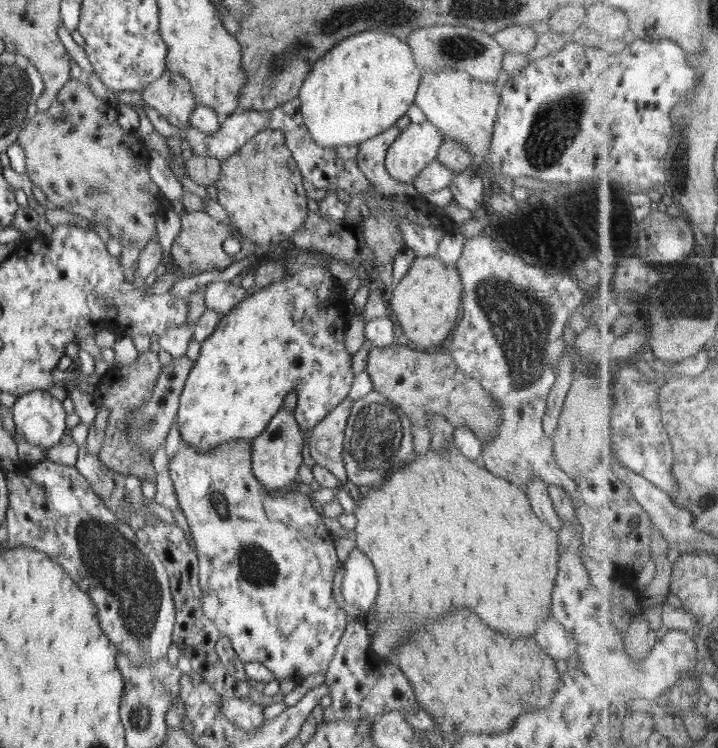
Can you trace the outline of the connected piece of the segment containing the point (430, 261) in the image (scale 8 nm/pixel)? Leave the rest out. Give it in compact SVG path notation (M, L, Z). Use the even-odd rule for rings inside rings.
M415 257L406 276L397 282L387 294L389 312L396 314L396 322L404 331L409 342L430 348L438 347L446 336L452 332L458 314L461 314L463 286L459 270L454 266L446 266L440 258Z

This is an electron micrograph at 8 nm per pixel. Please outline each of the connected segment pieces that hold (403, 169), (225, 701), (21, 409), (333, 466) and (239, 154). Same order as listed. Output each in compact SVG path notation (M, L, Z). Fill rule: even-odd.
M427 119L424 124L421 123L419 126L413 124L403 130L398 139L388 147L387 156L385 157L385 167L388 174L398 182L414 182L414 179L423 168L436 159L438 147L442 145L443 141L442 132L439 132Z
M222 697L220 714L232 724L249 732L259 732L265 723L264 706L252 700L237 697Z
M43 389L18 397L12 414L16 433L45 450L61 443L68 432L63 403Z
M346 398L311 430L310 454L316 463L327 468L339 480L340 485L347 481L346 469L342 458L343 443L347 421L354 402Z
M262 129L246 144L243 144L234 155L222 162L223 179L218 179L217 201L226 210L226 214L236 228L239 236L256 243L260 251L267 250L271 245L283 244L293 238L294 232L306 222L308 206L306 205L307 187L303 185L303 176L288 148L284 132L280 129Z

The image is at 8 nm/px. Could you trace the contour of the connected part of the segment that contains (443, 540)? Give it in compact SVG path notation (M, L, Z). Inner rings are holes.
M450 442L448 454L440 454L438 450L434 450L434 447L432 447L424 456L416 456L416 460L412 460L410 464L404 465L401 469L399 468L387 478L384 478L381 485L365 489L360 497L360 500L355 502L353 513L357 520L355 541L358 549L366 554L366 557L372 561L374 568L377 570L379 591L366 622L368 622L368 626L371 628L370 633L372 633L371 650L379 661L384 661L388 658L393 660L401 640L407 640L411 634L415 634L414 628L416 626L424 624L430 618L438 618L450 606L468 606L476 614L480 614L480 618L486 624L490 624L492 628L496 628L500 632L514 634L514 638L535 636L538 621L552 615L553 590L555 578L559 571L557 532L552 527L548 527L548 523L544 523L538 518L538 515L531 508L527 494L516 483L511 483L495 475L493 472L486 470L482 463L466 457L456 448L453 442Z

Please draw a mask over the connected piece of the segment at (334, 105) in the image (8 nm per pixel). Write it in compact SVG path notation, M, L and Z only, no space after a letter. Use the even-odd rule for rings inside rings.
M378 30L356 33L334 45L308 71L297 96L304 124L318 146L338 148L359 145L382 134L407 114L415 101L421 77L414 54L404 40Z

